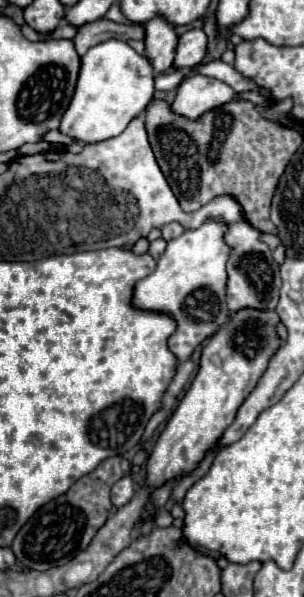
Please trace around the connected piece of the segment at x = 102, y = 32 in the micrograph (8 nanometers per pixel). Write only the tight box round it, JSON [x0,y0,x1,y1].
[72,19,144,57]

